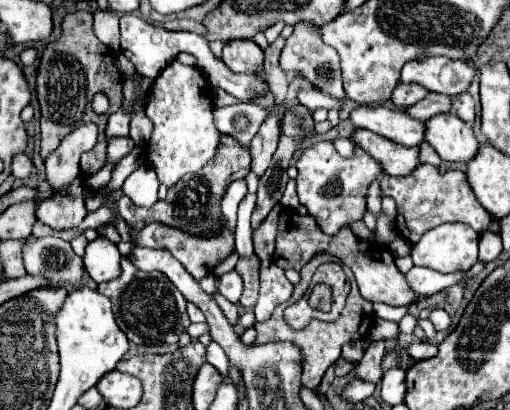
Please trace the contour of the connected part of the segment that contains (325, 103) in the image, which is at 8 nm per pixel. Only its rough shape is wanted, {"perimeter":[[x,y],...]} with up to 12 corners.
{"perimeter":[[301,89],[297,95],[303,107],[311,113],[315,109],[337,109],[339,99],[319,93],[317,89]]}

